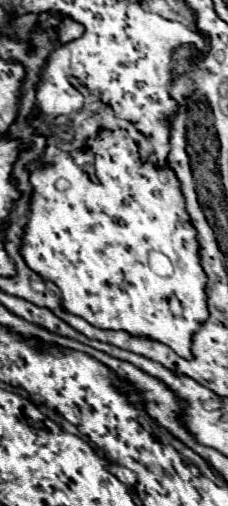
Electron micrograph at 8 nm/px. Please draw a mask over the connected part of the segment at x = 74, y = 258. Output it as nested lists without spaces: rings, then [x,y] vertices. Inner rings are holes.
[[[167,125],[161,141],[153,143],[157,143],[153,155],[143,159],[137,143],[125,131],[99,131],[97,139],[89,141],[89,149],[95,151],[93,169],[97,183],[91,181],[87,171],[79,169],[79,165],[63,149],[49,143],[43,155],[43,163],[49,167],[41,167],[41,163],[29,167],[29,181],[35,187],[35,193],[21,253],[35,273],[53,281],[61,289],[63,305],[69,313],[79,315],[101,329],[123,329],[131,335],[157,339],[171,347],[177,355],[191,359],[191,337],[201,325],[201,319],[209,315],[205,307],[205,273],[197,259],[195,231],[183,215],[185,201],[181,199],[177,177],[163,165],[165,155],[169,153]],[[173,293],[183,307],[179,317],[167,307],[167,299]]]

